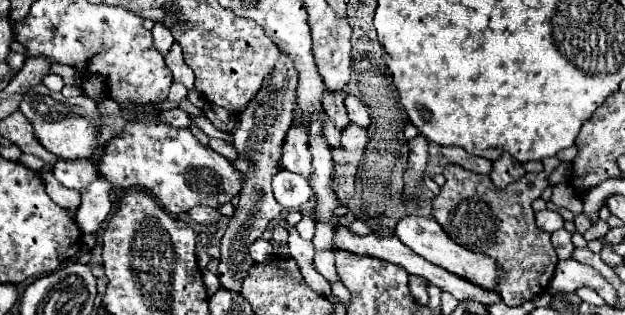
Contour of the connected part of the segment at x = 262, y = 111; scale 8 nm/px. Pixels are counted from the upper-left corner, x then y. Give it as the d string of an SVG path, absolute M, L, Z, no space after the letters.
M282 54L276 68L272 70L272 76L268 76L266 84L260 88L252 104L248 104L246 110L238 116L238 124L232 130L232 144L238 152L238 160L234 162L234 166L238 166L238 172L242 174L242 189L238 207L228 222L228 228L220 244L220 266L218 266L220 284L232 292L240 292L242 278L246 276L248 268L254 264L254 260L248 254L248 246L254 240L258 240L268 228L268 224L282 212L282 206L276 202L272 194L270 182L272 176L278 172L282 142L286 130L292 124L292 116L294 116L292 112L296 110L296 84L298 84L298 72L292 60L288 60L288 56Z

